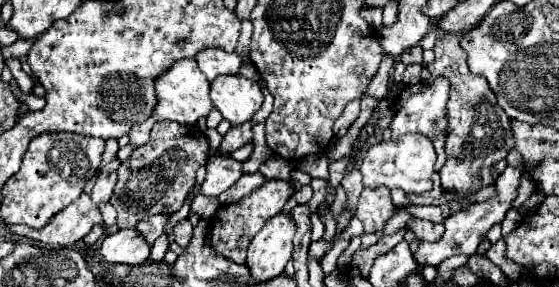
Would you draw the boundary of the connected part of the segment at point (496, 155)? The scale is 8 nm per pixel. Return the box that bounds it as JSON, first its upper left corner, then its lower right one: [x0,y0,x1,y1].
[426,33,514,195]

